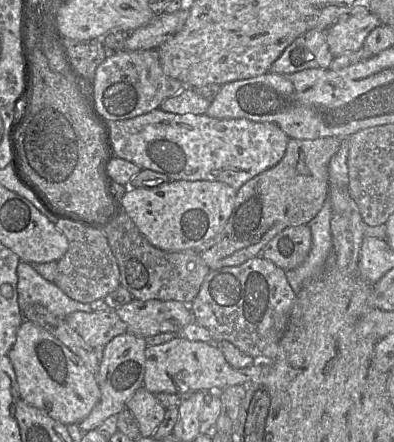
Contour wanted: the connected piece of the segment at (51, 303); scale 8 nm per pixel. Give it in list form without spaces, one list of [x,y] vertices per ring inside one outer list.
[[[20,260],[17,267],[18,303],[22,315],[27,305],[43,305],[54,316],[65,318],[67,315],[83,311],[92,312],[89,303],[81,303],[69,298],[55,283],[44,279],[31,264]]]

